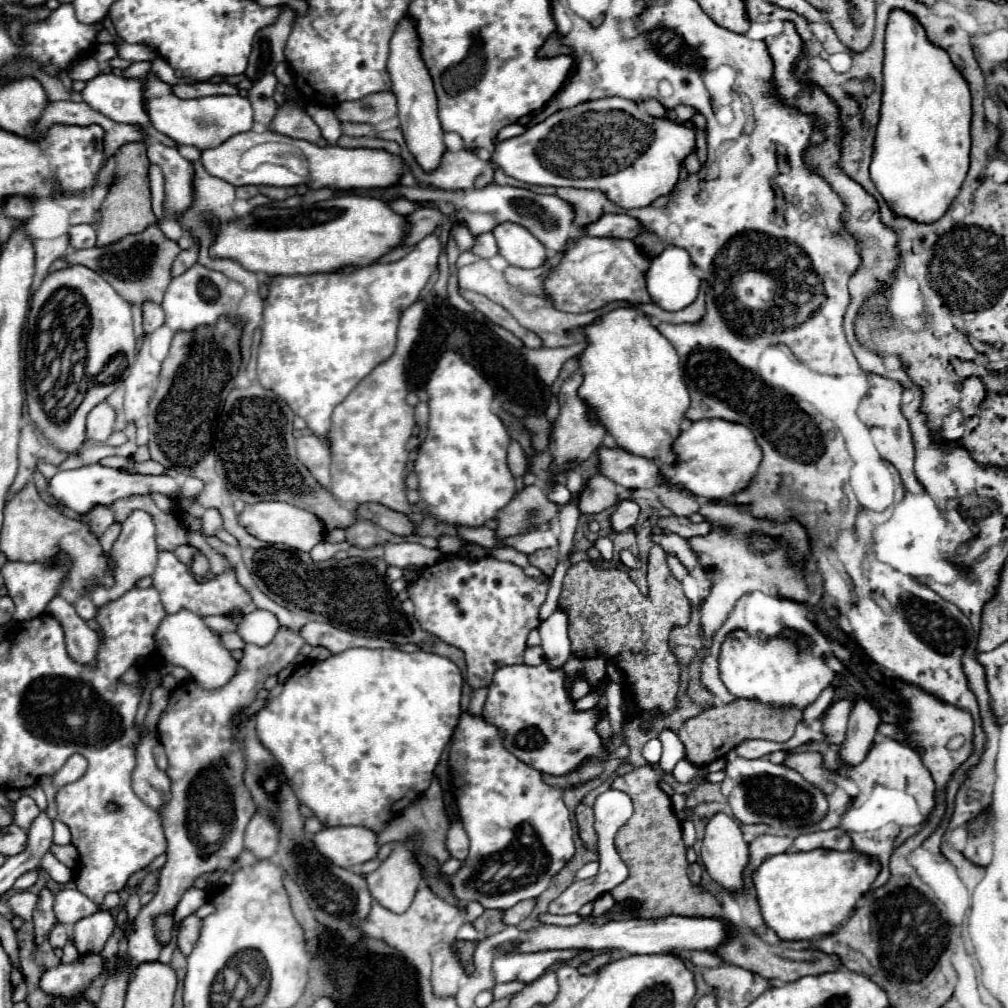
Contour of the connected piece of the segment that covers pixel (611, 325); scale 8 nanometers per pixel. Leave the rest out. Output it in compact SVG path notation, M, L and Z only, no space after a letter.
M631 306L615 308L595 324L585 328L589 346L579 356L583 384L579 388L579 396L591 406L593 416L605 424L605 428L615 436L617 444L637 456L659 460L661 464L669 464L673 460L673 452L669 452L669 444L673 444L673 436L681 432L681 422L689 408L689 392L681 376L679 358L675 348L669 344L667 338L659 334L655 326L651 326L649 318Z

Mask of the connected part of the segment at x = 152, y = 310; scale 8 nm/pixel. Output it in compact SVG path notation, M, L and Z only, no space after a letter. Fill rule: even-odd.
M145 302L143 304L143 328L145 328L145 334L155 332L159 326L163 326L163 322L165 322L165 316L163 316L161 306L153 304L153 302Z

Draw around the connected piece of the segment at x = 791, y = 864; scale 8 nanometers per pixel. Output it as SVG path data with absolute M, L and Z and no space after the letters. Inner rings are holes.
M795 852L795 854L775 854L769 856L759 870L755 870L753 880L757 888L757 898L761 904L763 918L769 928L777 932L781 940L815 940L829 936L837 926L849 920L855 912L855 904L859 898L871 888L881 868L877 868L877 860L869 860L869 856L861 856L861 852Z

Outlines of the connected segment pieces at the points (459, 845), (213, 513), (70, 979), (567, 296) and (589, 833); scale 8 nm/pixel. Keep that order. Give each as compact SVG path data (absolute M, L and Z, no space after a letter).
M457 820L451 822L449 836L447 836L447 848L449 848L451 856L457 860L465 860L469 856L469 838Z
M205 510L205 518L203 518L203 532L205 534L213 534L215 530L219 530L223 526L223 518L217 510Z
M87 954L73 964L61 964L53 970L47 970L41 978L41 988L49 996L65 996L73 1000L85 992L95 976L105 968L105 962L97 954Z
M583 236L567 244L565 258L545 280L545 290L553 298L557 310L573 314L599 310L609 302L629 302L633 306L649 304L655 300L647 292L647 270L649 258L643 256L635 242Z
M579 804L577 808L577 822L579 822L579 834L583 838L583 842L595 850L597 846L597 834L593 830L593 808Z

